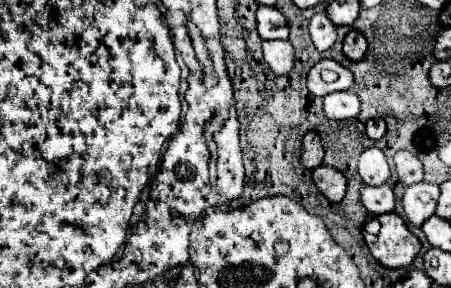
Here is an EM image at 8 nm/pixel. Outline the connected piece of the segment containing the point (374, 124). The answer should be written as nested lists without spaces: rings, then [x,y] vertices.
[[[371,118],[371,120],[367,122],[367,136],[369,136],[371,140],[383,138],[385,132],[387,132],[387,124],[385,124],[383,118]]]

